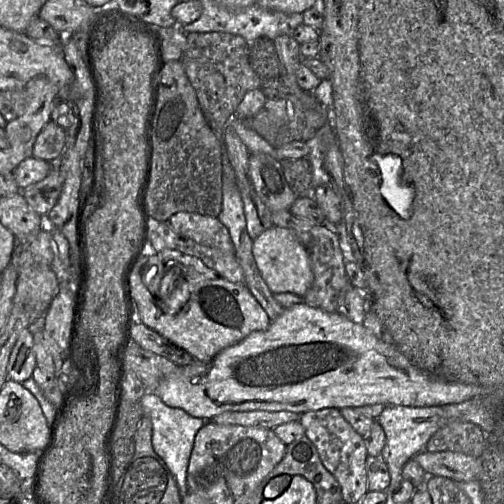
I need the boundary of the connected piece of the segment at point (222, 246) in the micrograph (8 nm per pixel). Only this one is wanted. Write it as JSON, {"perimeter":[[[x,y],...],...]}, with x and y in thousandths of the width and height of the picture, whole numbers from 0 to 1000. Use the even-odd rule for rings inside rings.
{"perimeter":[[[353,421],[333,437],[341,454],[385,478],[438,496],[466,502],[450,450],[429,431],[381,421]]]}

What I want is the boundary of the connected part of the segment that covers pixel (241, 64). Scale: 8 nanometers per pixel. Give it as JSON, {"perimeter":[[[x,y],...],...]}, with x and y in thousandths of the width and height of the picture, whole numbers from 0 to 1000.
{"perimeter":[[[375,63],[369,65],[369,93],[359,123],[367,145],[387,177],[403,228],[423,262],[442,282],[444,258],[452,242],[470,232],[470,210],[486,187],[518,175],[518,157],[502,139],[494,123],[492,85],[474,69],[450,63]]]}

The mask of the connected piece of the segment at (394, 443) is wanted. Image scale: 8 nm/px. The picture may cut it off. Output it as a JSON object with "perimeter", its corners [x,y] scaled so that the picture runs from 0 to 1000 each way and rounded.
{"perimeter":[[[954,788],[937,790],[913,800],[867,806],[813,808],[766,804],[746,833],[764,857],[766,879],[756,907],[770,925],[778,958],[794,958],[800,948],[798,929],[802,921],[829,899],[841,895],[855,865],[891,835],[913,833],[940,839],[968,865],[974,865],[982,857],[980,831],[962,808]]]}

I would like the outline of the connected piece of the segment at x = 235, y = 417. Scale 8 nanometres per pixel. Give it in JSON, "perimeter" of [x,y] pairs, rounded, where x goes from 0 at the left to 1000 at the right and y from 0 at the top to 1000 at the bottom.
{"perimeter":[[[448,815],[413,835],[423,835],[431,841],[480,843],[542,853],[558,841],[593,835],[595,823],[577,815]]]}

